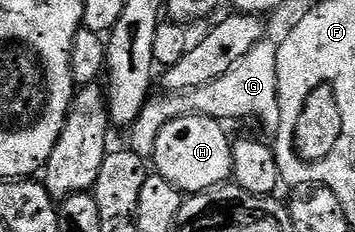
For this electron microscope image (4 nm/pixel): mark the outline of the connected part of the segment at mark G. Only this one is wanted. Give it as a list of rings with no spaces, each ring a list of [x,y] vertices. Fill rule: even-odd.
[[[263,38],[232,66],[232,70],[228,70],[228,74],[220,74],[220,78],[187,92],[155,95],[147,100],[144,110],[140,110],[136,122],[128,129],[129,151],[143,158],[153,157],[159,130],[168,126],[168,122],[185,116],[207,116],[219,122],[242,120],[245,116],[251,116],[252,119],[259,120],[270,134],[277,133],[280,126],[280,102],[276,86],[277,53],[278,44],[270,41],[270,38]]]

